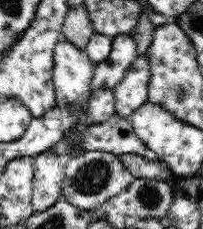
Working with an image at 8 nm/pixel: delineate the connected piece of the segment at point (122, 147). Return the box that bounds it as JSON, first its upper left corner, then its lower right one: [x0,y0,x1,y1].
[81,114,158,159]

